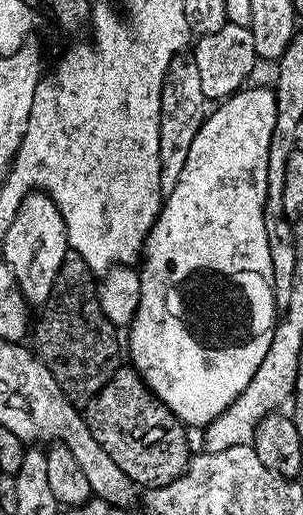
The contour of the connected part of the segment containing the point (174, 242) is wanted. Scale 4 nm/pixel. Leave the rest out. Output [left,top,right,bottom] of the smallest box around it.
[127,143,279,429]

